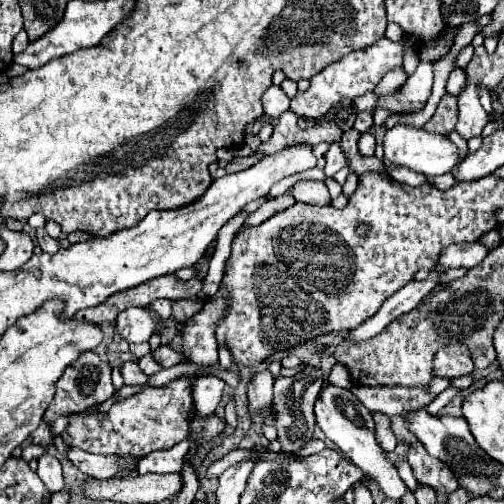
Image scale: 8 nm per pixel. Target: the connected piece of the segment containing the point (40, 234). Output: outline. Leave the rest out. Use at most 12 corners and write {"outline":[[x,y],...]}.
{"outline":[[45,228],[37,230],[37,242],[43,252],[57,252],[59,240],[51,238]]}

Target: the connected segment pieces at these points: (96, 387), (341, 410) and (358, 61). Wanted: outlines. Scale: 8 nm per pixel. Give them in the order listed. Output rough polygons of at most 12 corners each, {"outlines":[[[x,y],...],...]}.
{"outlines":[[[81,354],[57,382],[45,420],[99,406],[115,392],[109,362]],[[327,384],[315,402],[323,434],[399,500],[407,486],[375,440],[371,412]],[[381,38],[311,78],[291,112],[319,120],[371,92],[401,66],[403,44]]]}

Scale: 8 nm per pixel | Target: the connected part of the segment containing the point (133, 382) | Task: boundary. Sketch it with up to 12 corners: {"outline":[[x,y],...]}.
{"outline":[[137,362],[121,364],[125,384],[145,386],[149,376],[141,372]]}

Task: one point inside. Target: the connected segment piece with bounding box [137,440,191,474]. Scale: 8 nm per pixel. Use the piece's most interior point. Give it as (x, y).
(163, 461)

